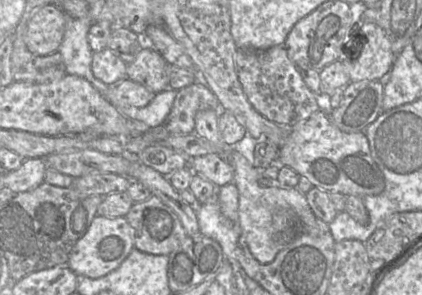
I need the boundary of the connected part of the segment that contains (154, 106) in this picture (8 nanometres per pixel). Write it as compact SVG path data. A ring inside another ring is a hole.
M168 88L158 94L145 107L122 106L116 109L126 117L143 122L148 127L153 128L161 125L171 112L177 90Z

